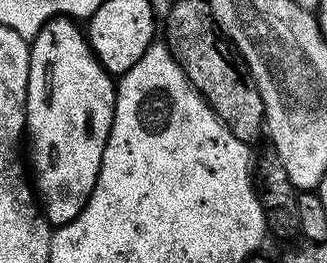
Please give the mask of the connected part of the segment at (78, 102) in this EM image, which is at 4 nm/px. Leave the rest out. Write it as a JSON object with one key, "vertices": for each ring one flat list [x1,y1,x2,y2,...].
{"vertices":[[57,16,48,21,30,40,30,68,26,88,26,138,32,141,30,170,36,173,34,186,42,203,42,213,53,227,65,226,82,212,98,180,102,152,112,131,116,111,117,79,103,67,88,42,88,35,79,21]]}

